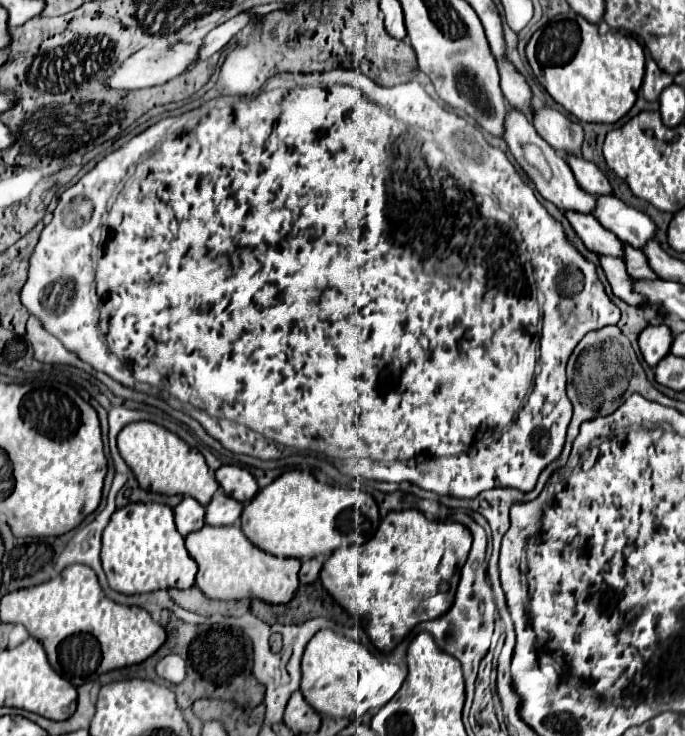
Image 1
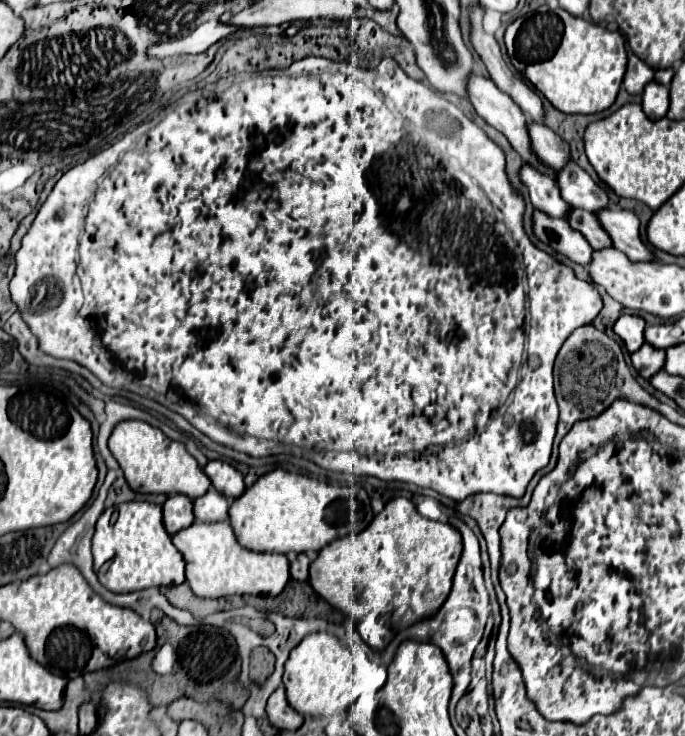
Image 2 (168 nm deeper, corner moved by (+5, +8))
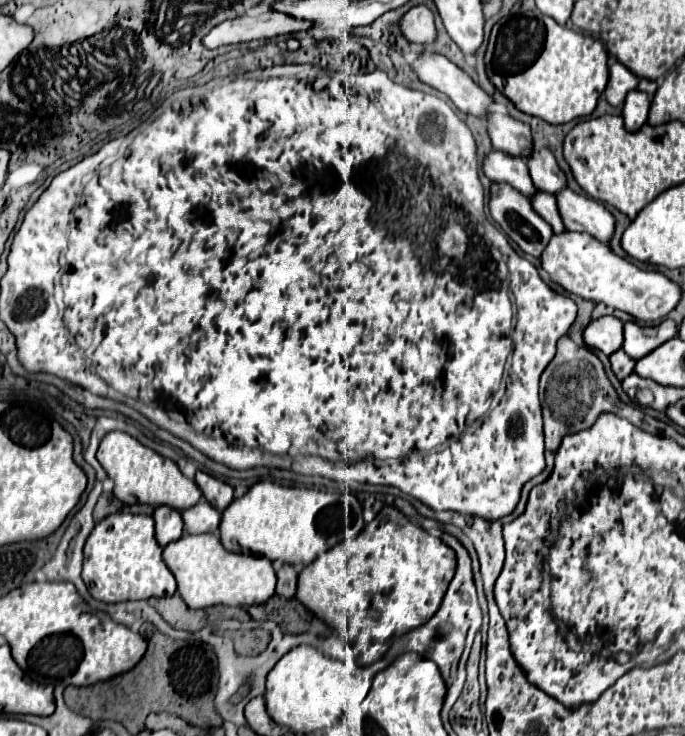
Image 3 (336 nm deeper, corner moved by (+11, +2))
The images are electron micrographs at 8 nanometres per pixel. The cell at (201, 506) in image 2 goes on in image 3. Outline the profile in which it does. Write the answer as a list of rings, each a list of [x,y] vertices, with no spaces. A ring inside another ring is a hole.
[[[202,498],[196,506],[182,512],[182,520],[188,534],[212,534],[218,530],[220,512]]]

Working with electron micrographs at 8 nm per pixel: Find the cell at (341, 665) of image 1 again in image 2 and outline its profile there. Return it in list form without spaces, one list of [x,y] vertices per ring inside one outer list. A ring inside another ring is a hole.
[[[328,632],[308,634],[286,662],[284,686],[288,702],[304,716],[332,716],[348,710],[362,694],[378,692],[388,678],[388,670],[380,662],[372,662],[366,654],[352,654],[350,648]]]

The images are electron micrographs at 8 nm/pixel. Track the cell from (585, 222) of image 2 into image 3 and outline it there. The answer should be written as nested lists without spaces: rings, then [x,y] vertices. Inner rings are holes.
[[[536,190],[536,196],[530,196],[530,204],[532,204],[532,208],[536,208],[536,212],[540,212],[540,216],[544,216],[544,220],[548,220],[548,224],[552,224],[552,230],[556,234],[564,232],[564,224],[560,220],[556,200],[552,194]]]

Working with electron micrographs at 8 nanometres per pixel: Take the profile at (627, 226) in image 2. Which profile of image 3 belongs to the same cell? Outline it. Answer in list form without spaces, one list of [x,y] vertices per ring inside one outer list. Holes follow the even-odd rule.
[[[564,188],[556,192],[556,204],[568,230],[588,232],[602,244],[608,244],[614,234],[614,216],[600,202]]]

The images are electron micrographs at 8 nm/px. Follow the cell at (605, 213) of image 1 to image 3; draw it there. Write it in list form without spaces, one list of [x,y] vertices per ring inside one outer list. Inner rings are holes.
[[[534,146],[532,152],[526,156],[528,174],[532,176],[532,182],[538,190],[546,190],[550,194],[556,194],[558,190],[566,188],[566,176],[558,168],[552,152],[548,148]]]

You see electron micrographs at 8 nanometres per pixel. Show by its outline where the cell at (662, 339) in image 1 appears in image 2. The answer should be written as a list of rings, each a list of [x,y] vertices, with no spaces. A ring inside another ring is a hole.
[[[622,314],[614,324],[614,332],[624,340],[630,354],[634,350],[640,350],[642,344],[646,342],[642,338],[642,330],[646,330],[646,322],[644,318],[634,316],[634,314]]]

